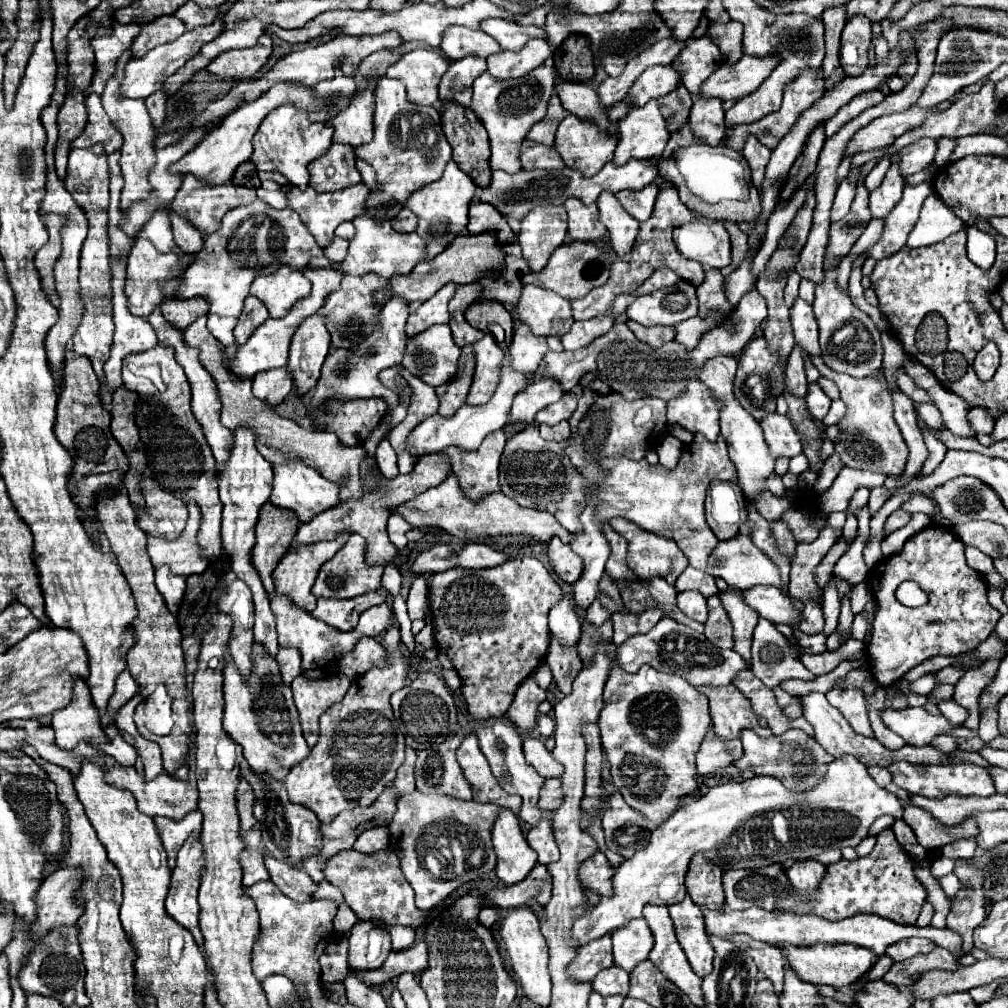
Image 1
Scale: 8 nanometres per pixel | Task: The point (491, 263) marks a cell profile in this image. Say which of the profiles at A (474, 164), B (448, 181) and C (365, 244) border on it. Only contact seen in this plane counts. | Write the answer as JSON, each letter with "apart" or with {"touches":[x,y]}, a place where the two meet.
{"A":"apart","B":{"touches":[442,251]},"C":{"touches":[409,272]}}

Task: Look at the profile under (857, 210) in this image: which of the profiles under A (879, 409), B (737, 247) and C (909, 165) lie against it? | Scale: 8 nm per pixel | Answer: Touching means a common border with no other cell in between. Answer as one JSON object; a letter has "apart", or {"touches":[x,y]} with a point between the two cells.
{"A":"apart","B":"apart","C":"apart"}

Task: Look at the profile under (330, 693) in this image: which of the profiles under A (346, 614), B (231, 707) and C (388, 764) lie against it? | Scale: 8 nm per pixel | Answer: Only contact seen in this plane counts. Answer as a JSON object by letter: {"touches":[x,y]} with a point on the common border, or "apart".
{"A":"apart","B":{"touches":[298,717]},"C":{"touches":[325,710]}}

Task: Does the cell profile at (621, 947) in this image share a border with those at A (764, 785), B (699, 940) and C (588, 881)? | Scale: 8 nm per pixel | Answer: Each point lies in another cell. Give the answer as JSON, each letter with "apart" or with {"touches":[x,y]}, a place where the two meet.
{"A":{"touches":[626,925]},"B":"apart","C":"apart"}

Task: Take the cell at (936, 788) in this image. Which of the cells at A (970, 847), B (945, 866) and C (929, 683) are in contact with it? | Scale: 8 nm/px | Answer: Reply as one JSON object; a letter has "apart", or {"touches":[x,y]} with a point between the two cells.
{"A":"apart","B":"apart","C":"apart"}

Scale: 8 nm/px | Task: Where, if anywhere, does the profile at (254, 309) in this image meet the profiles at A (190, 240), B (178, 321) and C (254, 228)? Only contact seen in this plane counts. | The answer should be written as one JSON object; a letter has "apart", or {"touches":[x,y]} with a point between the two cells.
{"A":"apart","B":"apart","C":{"touches":[243,305]}}

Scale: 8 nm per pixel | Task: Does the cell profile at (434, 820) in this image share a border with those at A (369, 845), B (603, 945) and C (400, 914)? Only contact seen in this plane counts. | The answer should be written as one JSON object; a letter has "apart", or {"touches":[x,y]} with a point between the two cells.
{"A":{"touches":[389,836]},"B":"apart","C":{"touches":[406,881]}}

